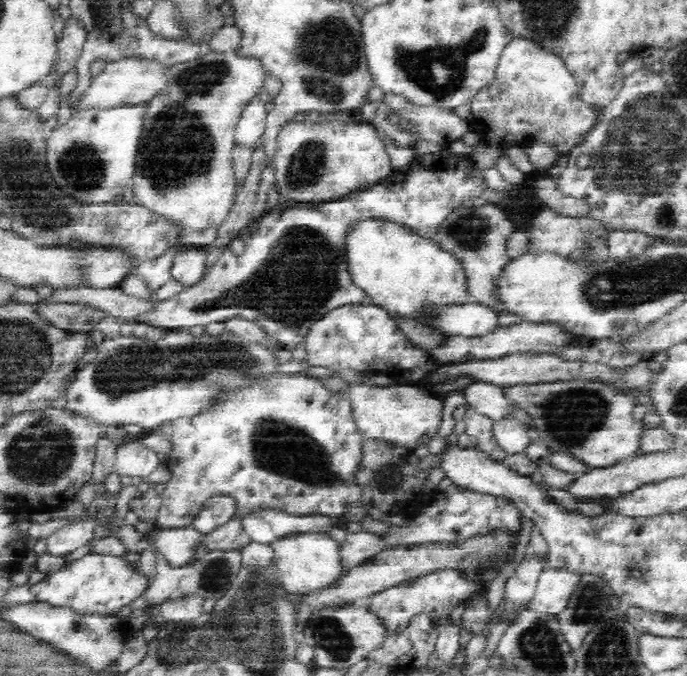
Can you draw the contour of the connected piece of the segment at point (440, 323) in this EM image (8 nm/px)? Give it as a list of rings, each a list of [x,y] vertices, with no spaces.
[[[476,302],[450,306],[446,312],[434,315],[434,327],[441,332],[466,339],[485,338],[500,327],[500,313]]]

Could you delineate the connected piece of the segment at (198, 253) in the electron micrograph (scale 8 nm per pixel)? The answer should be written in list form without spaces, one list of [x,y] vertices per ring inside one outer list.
[[[185,246],[174,258],[173,277],[185,287],[192,286],[202,278],[208,262],[210,262],[210,256],[207,248]]]

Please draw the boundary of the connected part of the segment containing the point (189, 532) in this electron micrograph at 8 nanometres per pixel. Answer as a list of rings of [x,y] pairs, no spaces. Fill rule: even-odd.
[[[194,525],[177,529],[158,529],[156,545],[173,567],[190,562],[196,556],[196,548],[203,543],[204,534]]]

